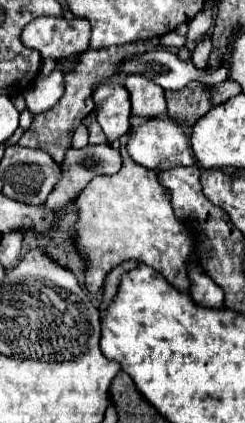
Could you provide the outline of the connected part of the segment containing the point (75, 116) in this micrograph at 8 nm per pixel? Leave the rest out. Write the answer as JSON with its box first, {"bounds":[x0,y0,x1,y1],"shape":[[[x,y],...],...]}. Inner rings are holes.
{"bounds":[19,38,159,164],"shape":[[[159,38],[155,40],[145,40],[145,42],[129,42],[125,46],[111,46],[111,48],[103,48],[103,50],[85,50],[83,54],[79,54],[79,62],[77,66],[65,74],[65,92],[63,96],[59,98],[59,102],[49,108],[47,112],[39,114],[31,128],[25,130],[25,134],[19,138],[19,142],[25,142],[25,146],[29,148],[41,148],[45,150],[57,164],[61,164],[63,156],[65,156],[65,150],[71,148],[71,136],[73,136],[73,130],[81,124],[81,120],[93,110],[93,90],[95,86],[101,84],[101,78],[111,78],[117,70],[117,64],[131,58],[131,56],[137,56],[137,54],[143,54],[143,52],[149,52],[149,50],[155,50],[159,48]]]}

